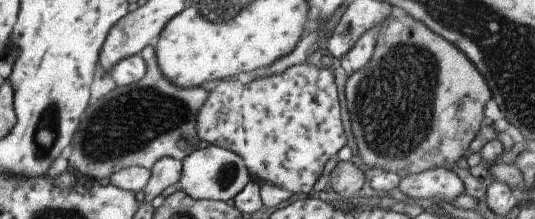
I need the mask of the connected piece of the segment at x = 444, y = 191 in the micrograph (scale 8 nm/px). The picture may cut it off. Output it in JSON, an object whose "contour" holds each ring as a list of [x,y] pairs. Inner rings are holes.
{"contour":[[[431,168],[419,174],[405,176],[398,187],[411,200],[425,200],[438,194],[451,203],[464,194],[463,182],[451,168]]]}

